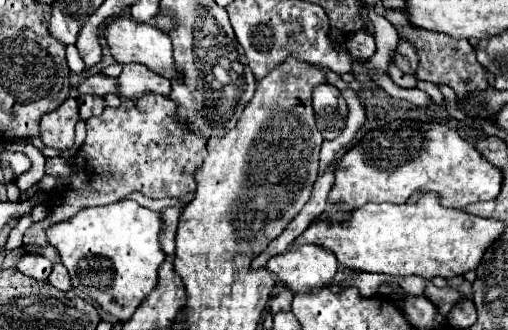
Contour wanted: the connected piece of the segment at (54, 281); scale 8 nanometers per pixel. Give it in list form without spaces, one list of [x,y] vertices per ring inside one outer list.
[[[56,263],[52,267],[52,273],[48,277],[48,283],[60,291],[70,291],[72,289],[72,283],[70,283],[70,277],[66,273],[66,267],[62,263]]]

